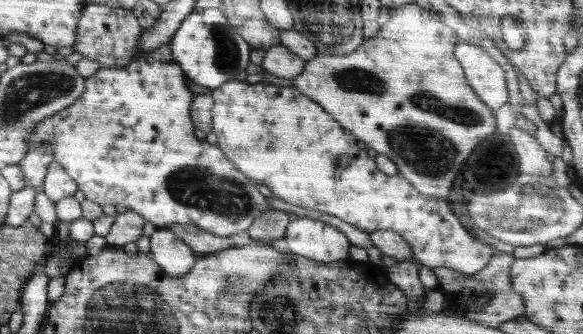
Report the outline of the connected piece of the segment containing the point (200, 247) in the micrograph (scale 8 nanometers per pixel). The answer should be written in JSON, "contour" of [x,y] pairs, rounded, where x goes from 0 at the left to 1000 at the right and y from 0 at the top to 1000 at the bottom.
{"contour":[[[288,668],[286,683],[305,713],[310,713],[331,749],[336,769],[383,751],[401,737],[395,710],[370,707],[340,680]]]}

